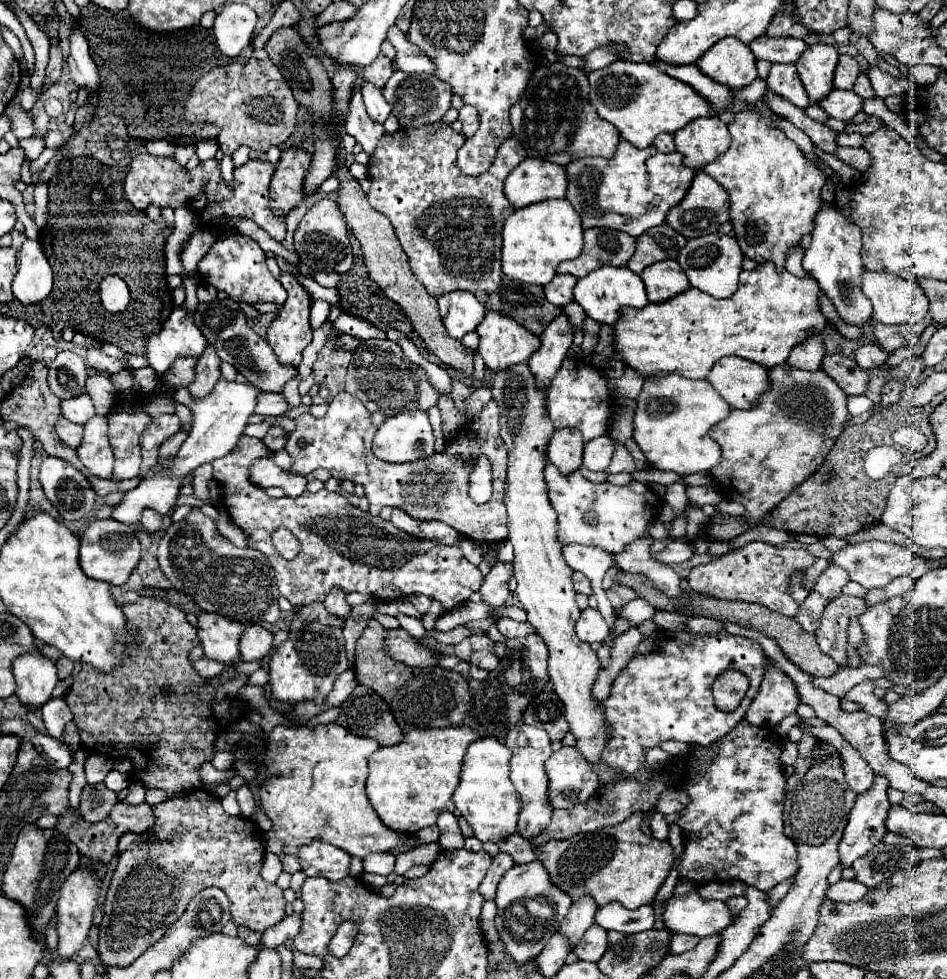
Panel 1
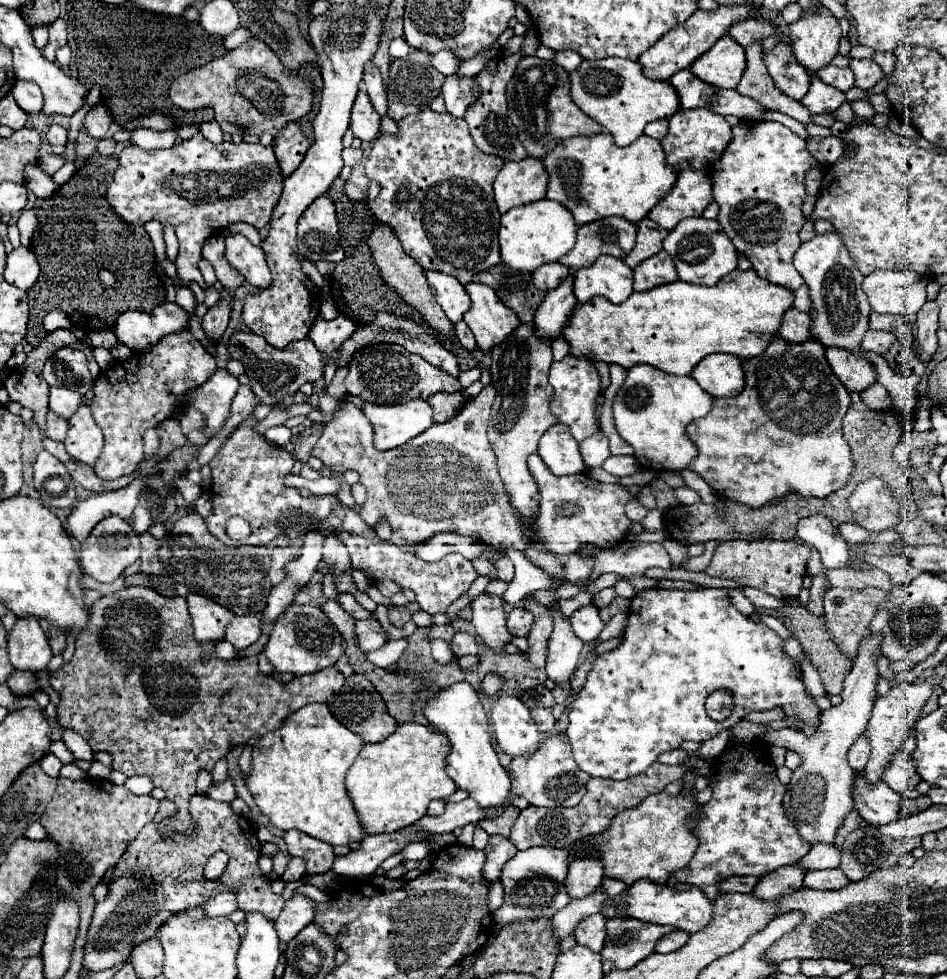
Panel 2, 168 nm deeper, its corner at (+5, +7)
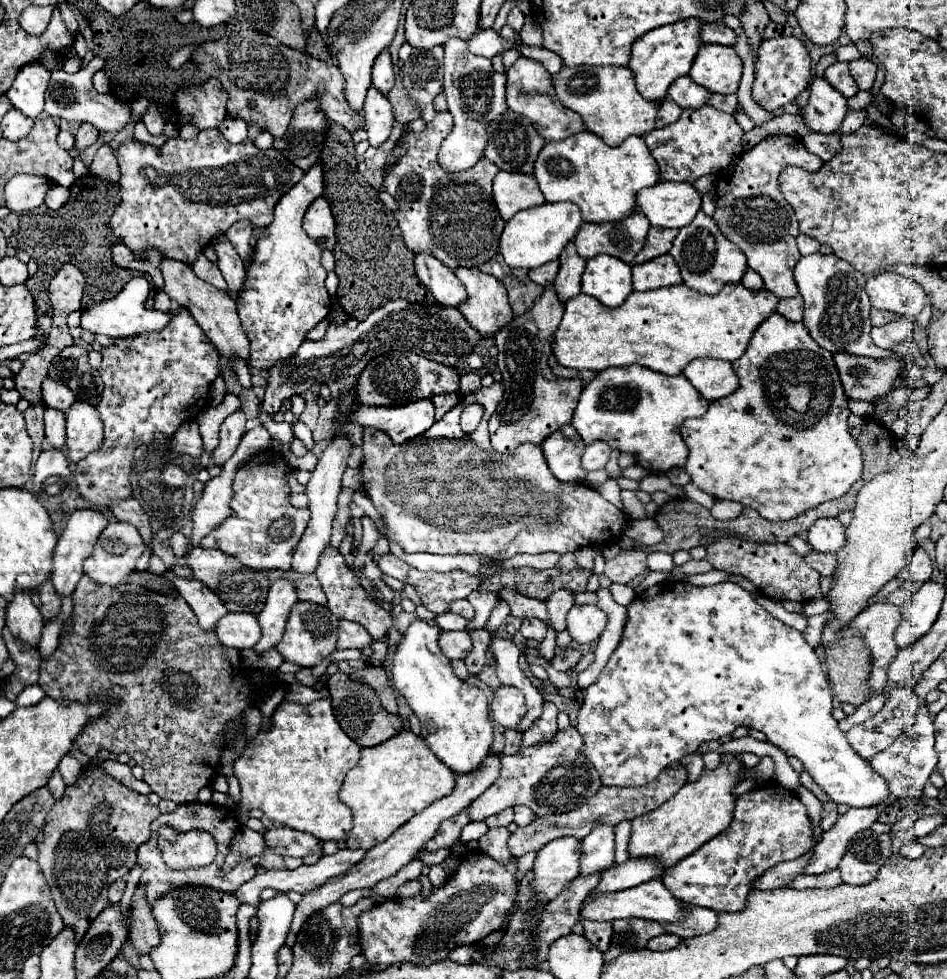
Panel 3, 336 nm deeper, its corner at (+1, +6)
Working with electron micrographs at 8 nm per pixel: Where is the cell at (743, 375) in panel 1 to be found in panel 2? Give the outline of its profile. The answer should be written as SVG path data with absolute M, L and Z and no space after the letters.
M709 355L693 371L691 377L711 397L735 397L743 391L743 369L735 355Z

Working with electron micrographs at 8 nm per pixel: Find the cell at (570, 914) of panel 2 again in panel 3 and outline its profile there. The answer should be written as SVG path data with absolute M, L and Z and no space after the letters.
M625 860L623 864L615 864L609 868L601 878L595 890L589 892L589 896L609 894L617 890L627 890L633 886L639 886L643 882L649 882L653 878L659 878L663 874L663 868L657 864L657 860Z

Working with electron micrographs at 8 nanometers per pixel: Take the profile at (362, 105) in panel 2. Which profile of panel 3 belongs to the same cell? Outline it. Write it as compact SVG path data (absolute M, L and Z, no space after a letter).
M373 86L367 90L363 116L365 116L365 130L369 134L369 144L375 148L381 146L389 138L395 118L389 100L381 96L381 92L377 92L377 88Z

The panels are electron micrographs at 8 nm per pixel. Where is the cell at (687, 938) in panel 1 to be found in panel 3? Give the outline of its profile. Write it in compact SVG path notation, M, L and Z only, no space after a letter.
M663 934L663 936L655 936L653 940L649 940L647 948L649 950L671 950L671 948L677 948L677 944L681 944L683 938L679 936L673 936L673 934Z

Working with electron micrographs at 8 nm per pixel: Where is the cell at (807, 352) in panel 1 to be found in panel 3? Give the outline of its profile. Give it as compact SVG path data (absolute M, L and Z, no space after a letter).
M801 296L779 300L777 312L779 312L783 318L787 318L789 322L801 322L801 320L803 320L803 300L801 300Z

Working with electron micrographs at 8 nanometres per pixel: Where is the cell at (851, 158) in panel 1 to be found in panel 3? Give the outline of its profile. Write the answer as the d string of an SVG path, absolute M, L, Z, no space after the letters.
M817 132L807 134L803 138L803 146L809 152L817 154L823 162L829 162L835 154L841 152L841 142L839 142L839 134L837 132L835 134L817 134Z

